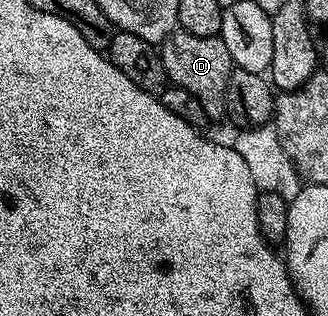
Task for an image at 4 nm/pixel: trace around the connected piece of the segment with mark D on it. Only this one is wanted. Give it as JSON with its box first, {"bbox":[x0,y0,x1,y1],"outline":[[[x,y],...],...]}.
{"bbox":[159,30,235,113],"outline":[[[175,30],[167,39],[161,41],[159,51],[170,85],[195,94],[195,98],[199,98],[199,102],[204,104],[206,113],[220,113],[224,109],[227,82],[235,65],[220,36],[199,38],[199,34]]]}

